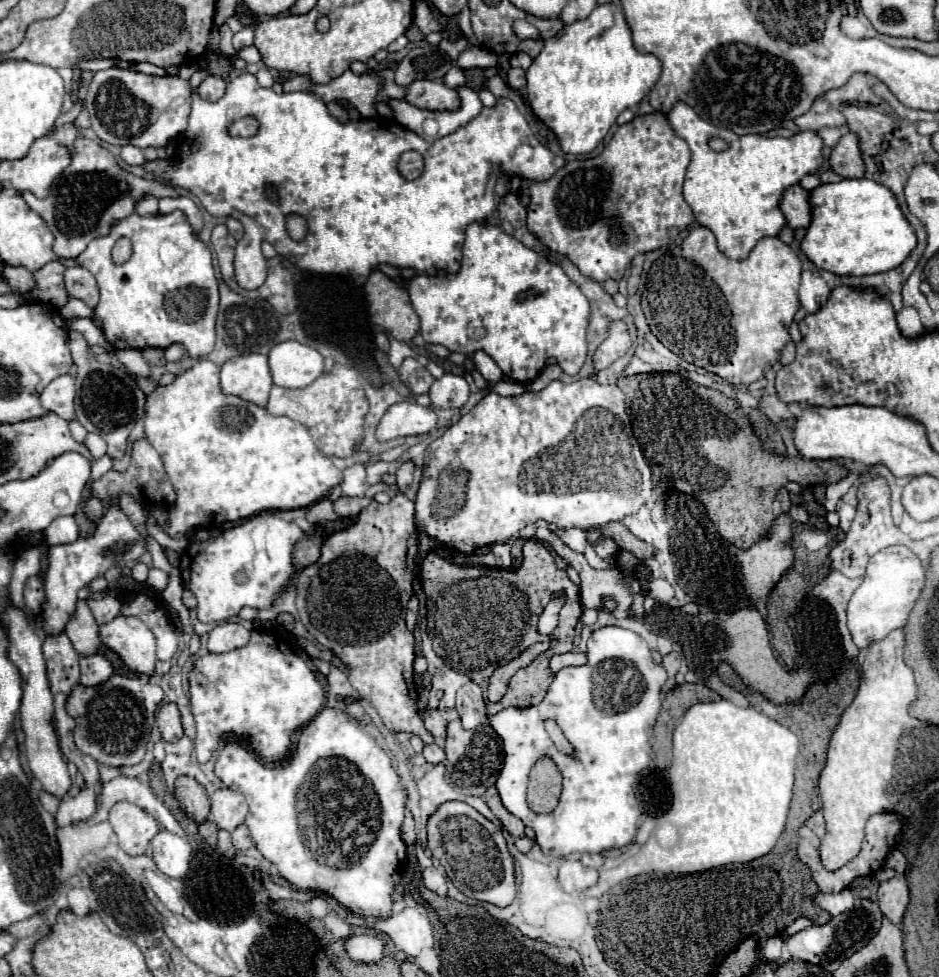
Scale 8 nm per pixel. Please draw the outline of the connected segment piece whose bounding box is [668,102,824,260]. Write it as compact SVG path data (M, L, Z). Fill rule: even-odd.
M676 102L672 112L668 112L668 120L672 114L672 128L674 132L684 138L692 150L692 160L688 164L688 172L686 172L686 182L684 182L684 200L690 204L690 208L694 210L694 216L698 220L698 224L710 228L714 232L714 236L718 236L718 248L732 260L742 260L748 256L748 252L766 236L778 236L780 230L786 226L786 216L780 210L780 200L786 188L800 184L800 180L808 174L816 174L822 164L824 164L824 156L822 156L822 148L824 142L818 136L818 132L798 132L792 138L768 138L762 134L736 134L732 130L726 128L718 128L706 120L702 120L690 106L686 106L684 102ZM710 136L720 136L724 138L730 148L724 152L714 152L708 146L708 138Z

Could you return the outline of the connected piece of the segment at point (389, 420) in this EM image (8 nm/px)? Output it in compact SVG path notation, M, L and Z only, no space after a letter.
M404 400L390 406L388 412L382 416L376 428L376 438L380 442L386 442L398 436L428 434L434 428L436 428L436 412L432 408Z

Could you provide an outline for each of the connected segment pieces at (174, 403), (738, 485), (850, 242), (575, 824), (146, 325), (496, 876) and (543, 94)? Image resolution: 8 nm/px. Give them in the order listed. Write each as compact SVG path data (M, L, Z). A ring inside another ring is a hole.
M198 360L192 368L176 376L172 384L160 386L148 396L144 432L160 454L176 490L176 502L168 510L168 522L160 526L170 538L184 538L196 528L212 530L218 526L208 524L222 526L226 522L252 518L266 510L308 508L342 482L342 472L330 458L320 454L312 436L300 422L286 416L272 416L266 408L224 394L220 388L220 368L208 360Z
M660 372L660 374L636 374L622 376L618 388L626 394L626 406L632 418L632 432L646 458L652 458L664 476L672 478L674 488L696 496L718 528L720 536L738 548L750 548L758 538L762 538L772 524L772 502L786 482L798 482L800 486L812 484L832 484L846 478L850 472L834 460L804 460L800 456L780 456L766 452L754 426L744 416L740 404L716 390L698 388L694 382L682 378L680 374Z
M840 180L810 192L812 224L802 240L804 254L816 268L840 276L864 276L898 268L916 248L916 232L890 188L868 180Z
M606 626L592 632L592 636L588 638L586 656L588 656L588 662L584 666L562 668L554 676L554 682L550 684L548 694L540 704L524 710L506 708L490 716L490 726L502 738L504 752L506 752L504 766L496 780L496 788L502 798L502 804L510 814L520 818L526 826L534 828L536 844L540 846L540 850L546 856L556 856L556 858L570 858L574 854L584 854L584 852L596 854L612 848L624 848L634 840L638 830L640 810L638 810L638 802L632 786L634 786L636 774L650 764L648 730L656 722L656 716L660 710L660 690L666 682L666 670L654 664L650 648L644 642L644 638L626 628ZM544 720L554 720L562 728L564 736L576 750L574 758L560 754L556 750L554 742L550 740L544 728ZM540 756L550 756L564 776L560 802L556 810L552 810L548 816L532 814L532 810L526 806L528 772L532 762L536 762Z
M176 210L158 216L130 214L122 220L116 220L110 228L110 234L92 240L76 260L80 266L84 266L94 274L100 286L100 302L94 310L94 316L102 322L102 332L110 346L120 350L144 350L144 348L164 350L172 344L182 344L186 356L190 358L204 358L214 350L214 340L216 340L214 324L216 324L220 296L218 296L218 280L212 266L212 252L194 232L184 212ZM122 236L130 238L132 256L124 264L114 264L110 252L116 240Z
M444 802L428 820L428 848L440 860L452 884L466 896L508 906L516 898L514 864L502 828L464 802Z
M608 2L596 6L586 20L578 20L570 26L564 26L562 32L544 42L544 50L534 58L532 66L526 70L528 102L532 112L548 128L554 130L564 152L588 154L604 140L618 114L626 108L636 106L650 92L650 88L658 82L660 72L662 64L654 54L642 54L636 50L622 8L614 2Z

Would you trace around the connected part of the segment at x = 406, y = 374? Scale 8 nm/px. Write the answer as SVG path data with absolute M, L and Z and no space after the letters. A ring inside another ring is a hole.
M406 358L406 360L402 362L402 366L398 368L398 372L400 372L402 384L404 384L414 396L426 394L426 392L430 390L432 382L434 382L432 374L430 374L430 372L424 368L424 364L420 364L416 358Z

